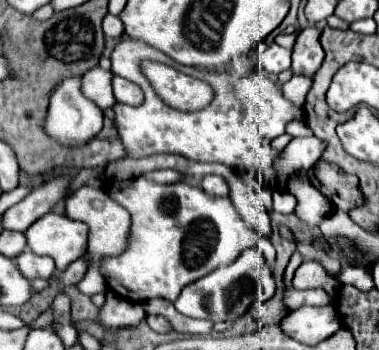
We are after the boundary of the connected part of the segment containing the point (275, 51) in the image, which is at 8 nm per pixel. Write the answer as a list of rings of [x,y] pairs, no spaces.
[[[271,44],[261,52],[261,66],[265,74],[279,74],[291,66],[291,52],[279,44]]]

